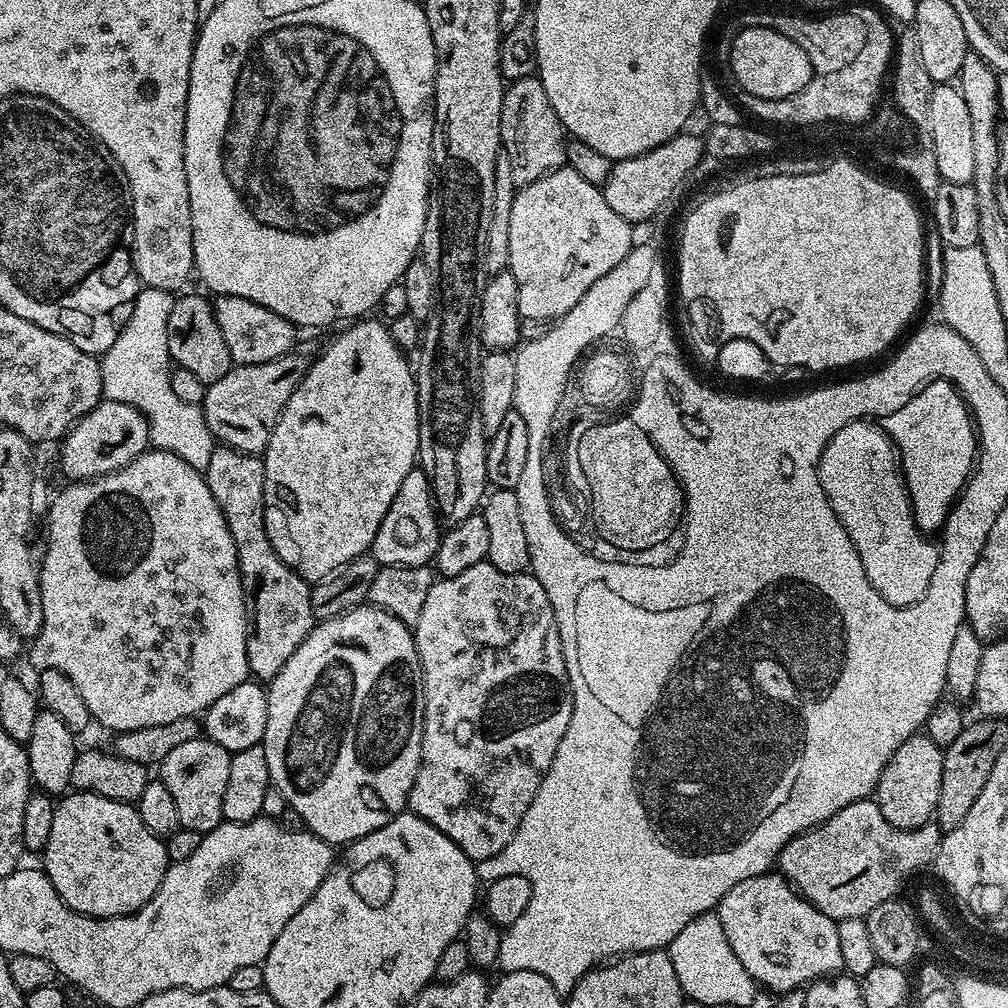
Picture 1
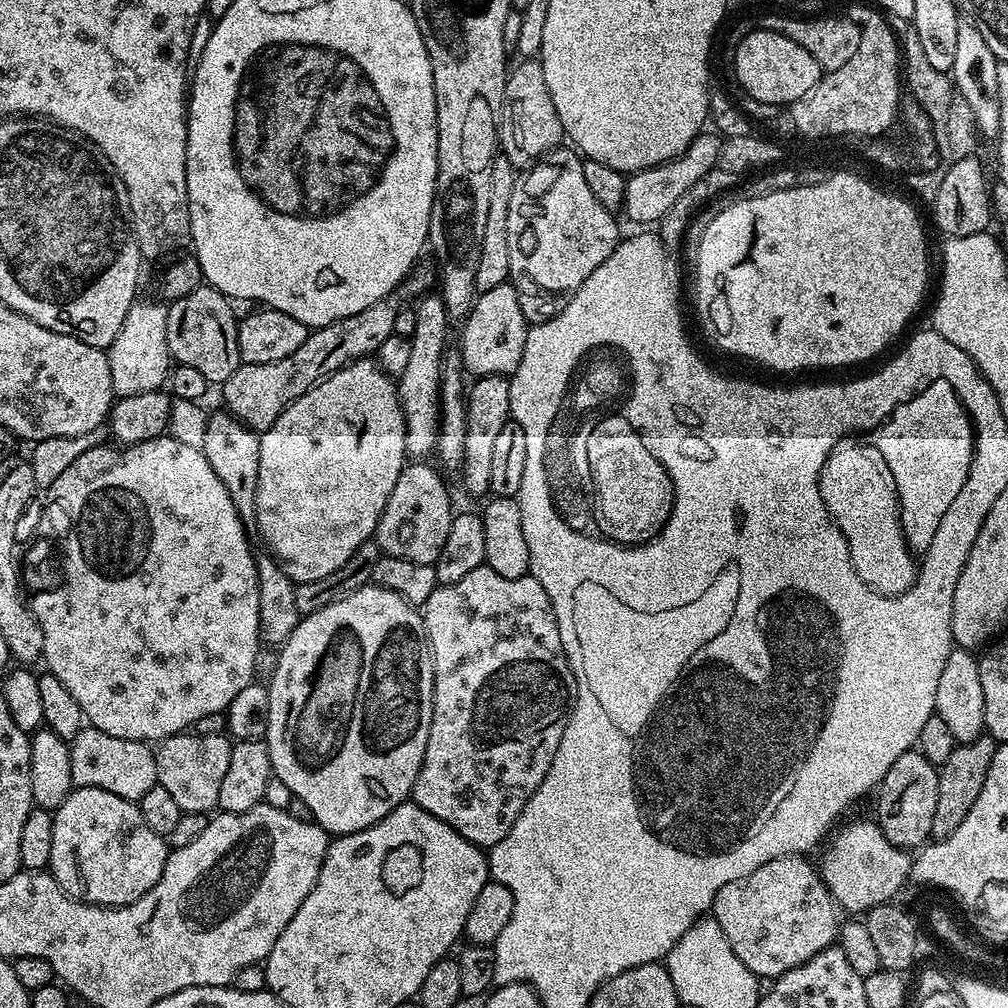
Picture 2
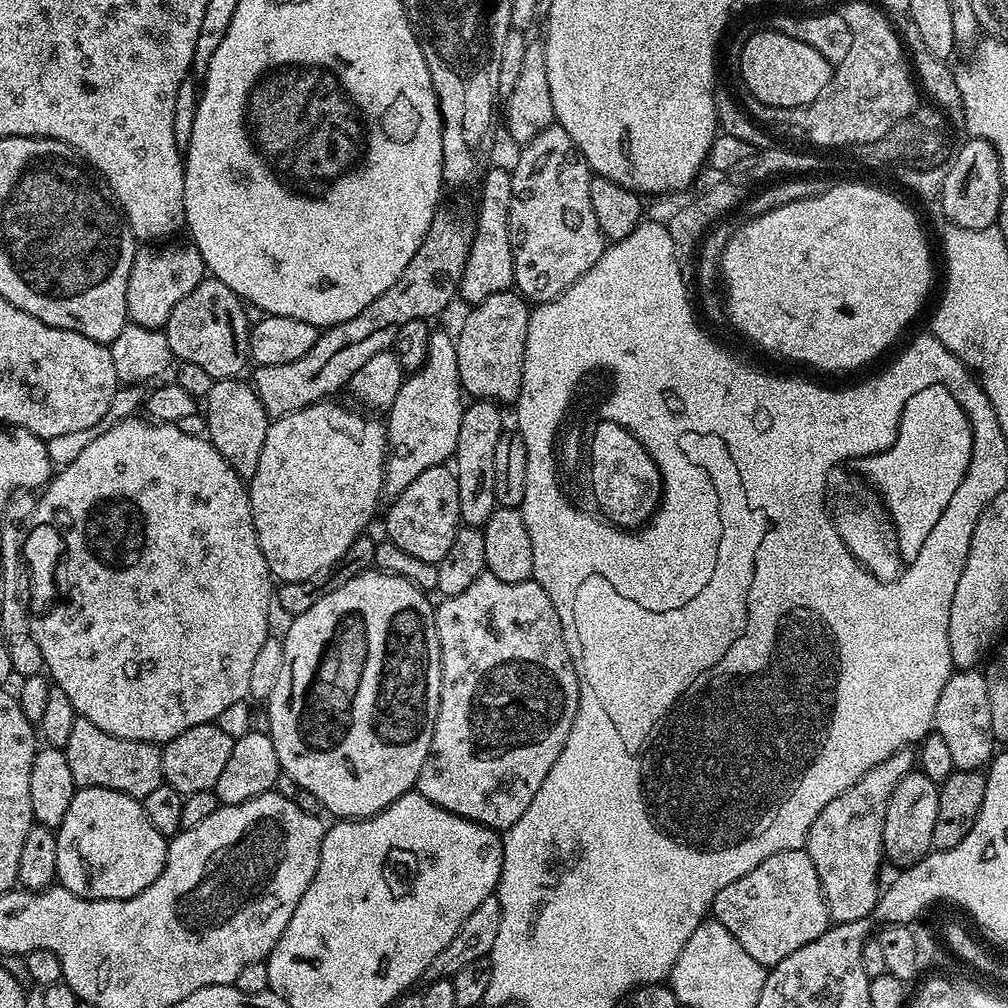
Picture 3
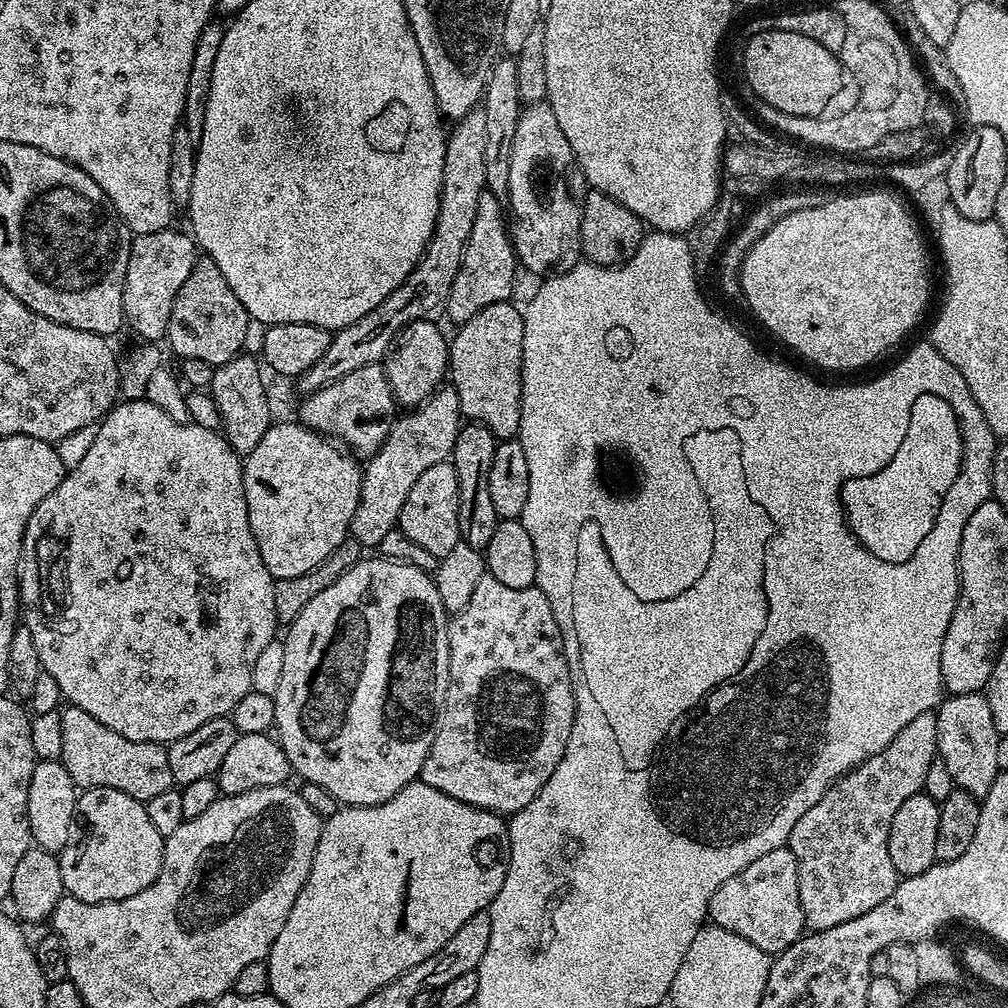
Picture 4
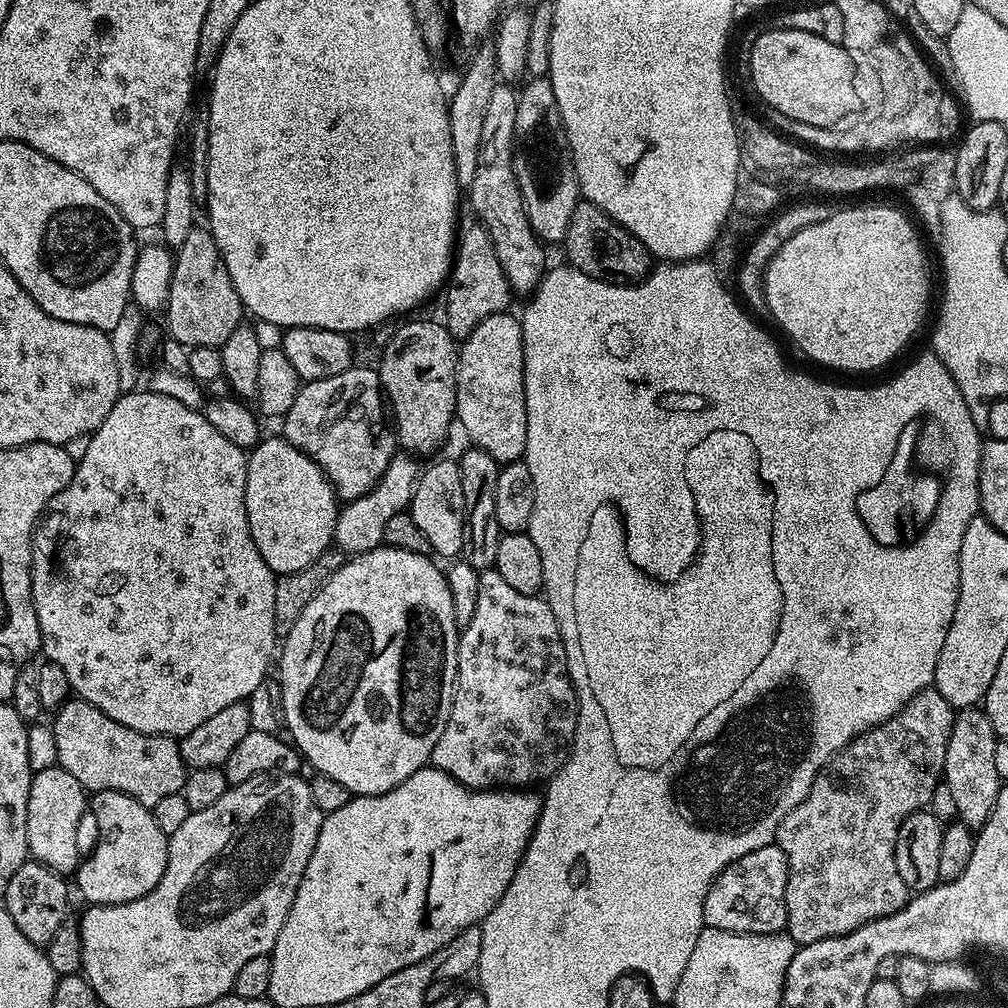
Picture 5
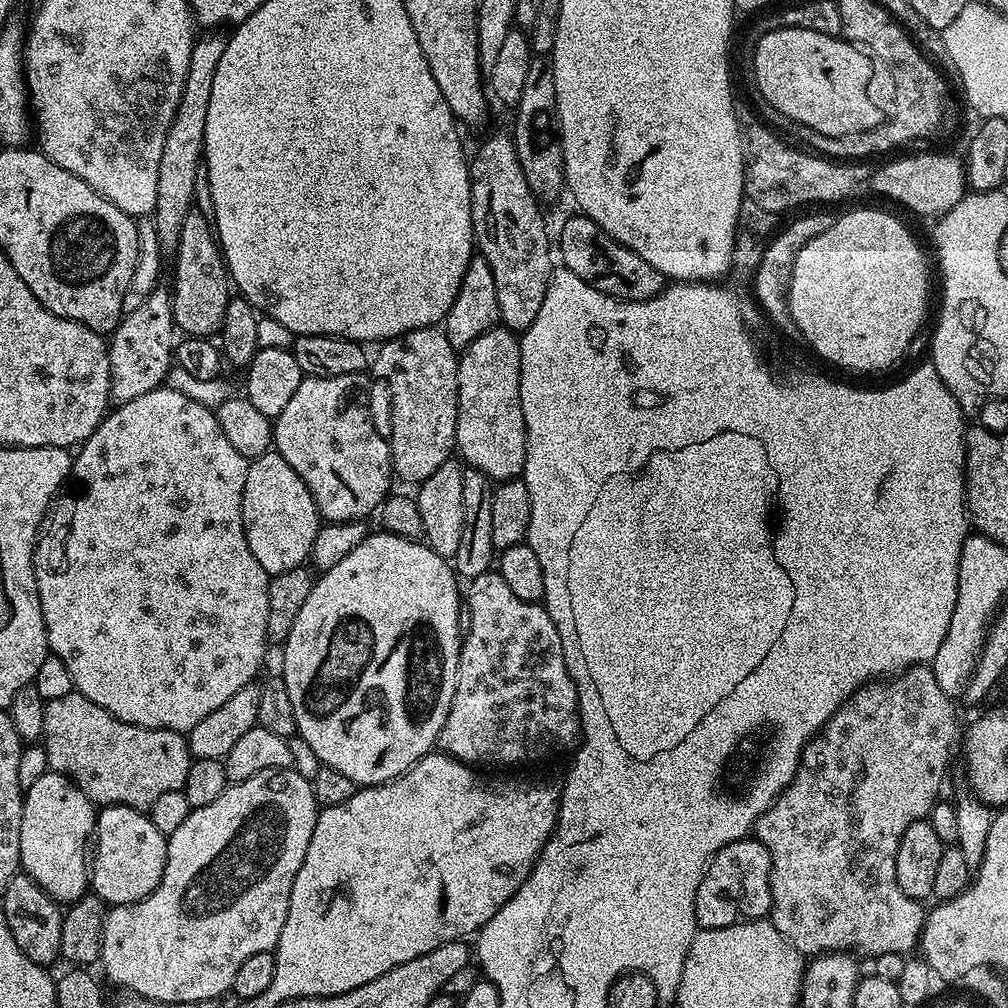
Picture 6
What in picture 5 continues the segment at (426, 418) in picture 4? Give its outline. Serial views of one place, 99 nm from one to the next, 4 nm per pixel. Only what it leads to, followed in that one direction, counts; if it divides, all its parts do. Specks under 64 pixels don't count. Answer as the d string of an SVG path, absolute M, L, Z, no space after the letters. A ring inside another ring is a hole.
M397 454L392 457L391 462L376 485L362 498L354 498L347 501L336 513L336 525L332 535L335 547L349 557L360 556L384 544L386 526L394 514L405 511L411 505L412 492L416 489L416 481L422 471L421 465L416 465L411 460L411 455Z

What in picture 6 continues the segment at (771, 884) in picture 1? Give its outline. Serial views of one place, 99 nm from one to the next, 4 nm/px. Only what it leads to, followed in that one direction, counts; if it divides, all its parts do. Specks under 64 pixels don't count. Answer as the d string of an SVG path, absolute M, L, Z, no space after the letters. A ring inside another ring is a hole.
M745 838L738 842L730 842L718 850L708 862L708 871L704 873L704 880L698 886L696 895L696 922L700 928L725 928L731 924L741 923L745 918L749 920L763 920L772 911L772 891L770 890L770 850L762 846L762 842L755 838Z

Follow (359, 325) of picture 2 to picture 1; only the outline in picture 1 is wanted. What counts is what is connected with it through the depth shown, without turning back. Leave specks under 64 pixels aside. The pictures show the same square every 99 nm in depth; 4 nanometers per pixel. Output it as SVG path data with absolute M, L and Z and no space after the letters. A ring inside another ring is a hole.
M293 350L282 358L261 364L235 365L229 372L222 374L218 382L205 387L202 407L213 441L239 452L263 453L290 394L312 365L313 353L300 351Z

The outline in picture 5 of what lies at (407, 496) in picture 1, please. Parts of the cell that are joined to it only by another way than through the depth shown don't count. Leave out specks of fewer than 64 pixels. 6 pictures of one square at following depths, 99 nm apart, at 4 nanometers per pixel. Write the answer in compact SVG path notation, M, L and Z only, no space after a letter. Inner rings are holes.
M455 459L440 460L437 464L421 471L416 489L412 492L410 511L418 530L422 530L426 542L430 542L432 552L437 557L459 557L462 553L464 533L464 499L462 498L462 474Z

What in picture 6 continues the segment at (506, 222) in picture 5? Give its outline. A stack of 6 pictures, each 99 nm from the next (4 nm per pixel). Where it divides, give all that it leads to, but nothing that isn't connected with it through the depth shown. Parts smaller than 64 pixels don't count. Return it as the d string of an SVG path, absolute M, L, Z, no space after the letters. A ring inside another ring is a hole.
M496 132L480 144L468 166L472 239L479 255L486 258L498 290L500 324L523 334L538 318L542 298L554 271L554 248L548 245L548 228L540 213L541 201L530 190L518 162L516 142L511 135Z

